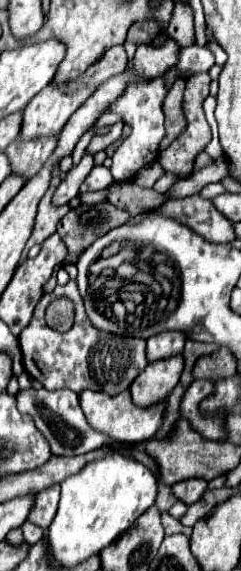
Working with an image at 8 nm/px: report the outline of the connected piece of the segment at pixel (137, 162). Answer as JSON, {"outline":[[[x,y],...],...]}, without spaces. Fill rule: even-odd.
{"outline":[[[160,75],[156,79],[134,79],[126,85],[126,89],[122,91],[122,97],[116,97],[116,101],[112,101],[106,107],[106,113],[116,113],[120,115],[124,121],[128,121],[132,125],[132,133],[120,143],[120,147],[116,149],[114,157],[112,157],[112,177],[116,181],[128,181],[132,179],[144,165],[148,165],[148,155],[150,155],[150,163],[156,159],[158,147],[162,143],[162,139],[166,137],[166,129],[164,129],[164,97],[168,93],[166,87],[166,75]]]}

